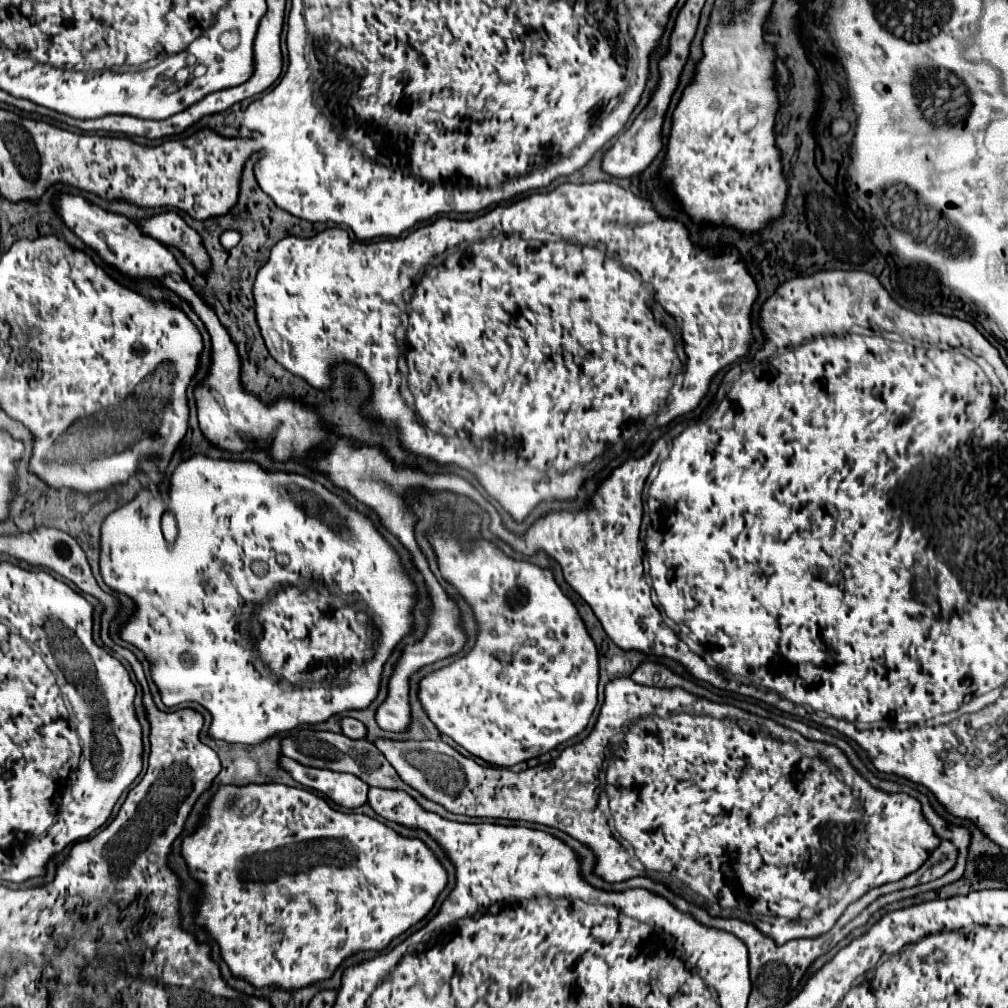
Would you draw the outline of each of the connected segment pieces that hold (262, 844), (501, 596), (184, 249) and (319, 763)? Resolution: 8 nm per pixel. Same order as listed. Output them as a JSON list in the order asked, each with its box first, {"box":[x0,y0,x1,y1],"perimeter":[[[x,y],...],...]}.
[{"box":[182,783,446,991],"perimeter":[[[264,783],[264,785],[222,785],[208,809],[208,817],[202,823],[202,827],[186,837],[182,841],[182,855],[190,867],[190,875],[196,877],[204,885],[204,895],[200,899],[196,923],[206,927],[206,931],[216,939],[216,943],[222,949],[222,957],[228,963],[230,971],[236,977],[248,979],[254,987],[266,987],[266,985],[280,985],[282,989],[294,991],[306,985],[312,985],[318,979],[330,979],[336,967],[352,953],[360,949],[372,949],[380,951],[384,949],[394,937],[402,935],[406,929],[416,925],[422,917],[428,915],[428,911],[434,907],[436,897],[446,887],[446,871],[434,857],[434,853],[420,841],[420,839],[406,839],[400,837],[396,831],[386,827],[384,823],[360,815],[360,813],[342,813],[334,811],[320,795],[314,795],[310,791],[278,785],[278,783]]]},{"box":[418,513,598,767],"perimeter":[[[440,513],[440,529],[430,537],[430,543],[434,545],[436,549],[436,555],[438,555],[438,563],[440,563],[440,571],[444,575],[444,579],[448,579],[450,583],[456,583],[456,589],[466,597],[466,601],[472,605],[476,617],[478,617],[478,623],[480,623],[480,633],[478,633],[478,639],[476,639],[476,645],[474,649],[456,659],[452,665],[448,667],[442,667],[438,671],[432,671],[430,675],[426,675],[422,681],[420,681],[420,691],[418,691],[418,697],[428,713],[428,717],[432,719],[432,723],[448,737],[452,737],[458,745],[462,745],[466,751],[470,751],[472,755],[492,763],[492,765],[498,765],[498,767],[512,767],[516,763],[522,763],[522,761],[528,761],[532,757],[538,757],[542,753],[548,753],[550,749],[554,749],[556,745],[576,737],[586,725],[588,725],[588,719],[596,707],[596,687],[598,687],[598,651],[596,651],[596,645],[592,641],[592,637],[588,635],[574,603],[560,591],[560,587],[556,585],[554,581],[554,575],[546,569],[540,569],[538,565],[532,565],[532,563],[518,563],[510,557],[506,557],[500,549],[496,549],[492,543],[484,541],[480,537],[480,519],[478,517],[470,517],[468,523],[466,523],[468,531],[472,533],[474,537],[474,545],[472,545],[472,551],[470,553],[462,553],[458,541],[450,535],[450,513]]]},{"box":[138,213,210,275],"perimeter":[[[160,213],[160,215],[154,215],[150,219],[140,221],[138,227],[146,235],[162,241],[164,245],[176,247],[194,265],[194,269],[200,275],[208,273],[208,269],[210,269],[208,251],[204,249],[200,235],[192,227],[188,227],[178,213]]]},{"box":[282,729,458,821],"perimeter":[[[296,729],[292,733],[288,733],[286,739],[282,739],[282,753],[302,765],[308,767],[316,767],[316,769],[330,769],[330,771],[340,771],[340,773],[352,773],[358,779],[366,781],[372,787],[382,787],[382,789],[400,789],[406,791],[410,797],[414,797],[416,803],[420,803],[422,809],[436,813],[444,819],[452,819],[458,821],[458,817],[450,811],[446,811],[442,805],[428,801],[424,795],[420,795],[418,791],[414,791],[412,787],[408,787],[396,773],[396,769],[392,769],[392,765],[386,761],[386,757],[374,747],[374,743],[370,741],[354,741],[346,735],[338,735],[338,733],[330,733],[330,731],[312,731],[312,729]]]}]

